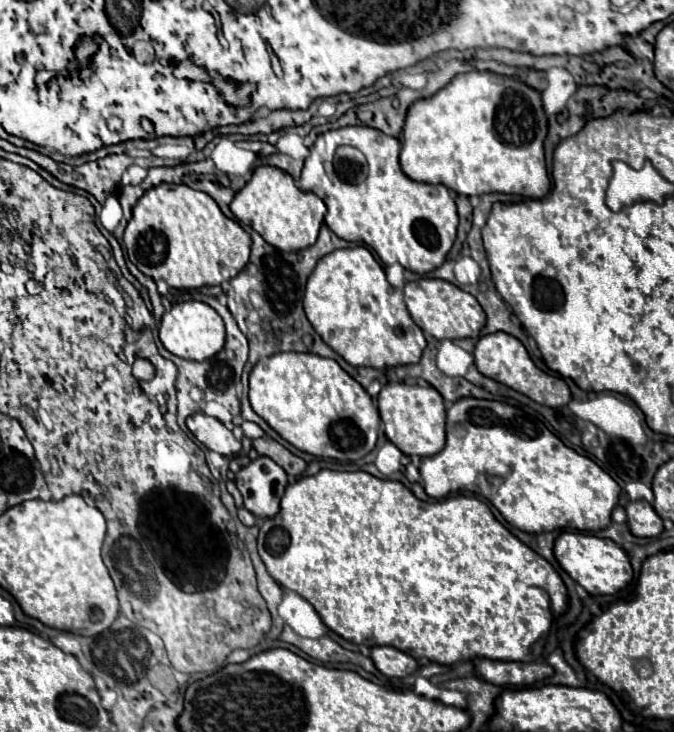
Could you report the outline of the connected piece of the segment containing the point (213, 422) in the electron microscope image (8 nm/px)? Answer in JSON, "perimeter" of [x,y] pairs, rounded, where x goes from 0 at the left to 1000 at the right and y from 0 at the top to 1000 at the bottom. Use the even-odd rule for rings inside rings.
{"perimeter":[[[286,564],[277,570],[280,589],[313,616],[328,622],[349,622],[358,613],[358,602],[319,570],[304,564]]]}

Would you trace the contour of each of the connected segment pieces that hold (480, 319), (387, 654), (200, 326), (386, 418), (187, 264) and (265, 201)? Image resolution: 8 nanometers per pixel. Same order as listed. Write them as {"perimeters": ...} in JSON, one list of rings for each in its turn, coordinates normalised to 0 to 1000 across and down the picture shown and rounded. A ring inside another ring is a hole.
{"perimeters":[[[[631,381],[601,387],[601,414],[610,428],[610,436],[645,463],[690,463],[711,460],[711,452],[720,444],[720,428],[708,408],[678,389],[657,381]]],[[[553,884],[550,900],[574,925],[604,925],[622,914],[622,903],[586,884]]],[[[272,411],[260,414],[248,428],[242,428],[239,447],[236,447],[236,463],[257,485],[272,490],[310,490],[310,485],[319,485],[328,480],[328,469],[334,469],[334,444],[325,428],[298,411]]],[[[577,523],[565,531],[559,556],[571,581],[571,594],[589,605],[601,622],[645,622],[660,608],[660,553],[645,529]]],[[[257,250],[224,255],[206,269],[203,280],[197,283],[197,296],[188,305],[182,332],[191,354],[209,373],[230,384],[245,381],[260,395],[295,395],[301,389],[326,389],[340,384],[366,362],[372,343],[372,324],[364,318],[364,313],[346,299],[337,299],[307,264]]],[[[384,225],[366,253],[349,264],[340,283],[361,307],[375,310],[396,332],[405,332],[405,337],[417,343],[447,343],[461,337],[470,329],[485,288],[482,277],[467,264],[447,261],[429,236],[402,225]]]]}

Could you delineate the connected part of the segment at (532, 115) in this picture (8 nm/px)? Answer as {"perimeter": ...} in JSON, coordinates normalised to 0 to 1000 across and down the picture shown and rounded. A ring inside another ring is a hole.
{"perimeter":[[[696,97],[696,100],[681,100],[675,102],[660,119],[654,119],[642,133],[634,135],[622,135],[616,138],[607,149],[604,149],[604,160],[601,160],[601,171],[595,179],[595,212],[592,212],[592,223],[598,236],[613,245],[613,247],[628,247],[628,250],[639,250],[639,253],[660,253],[663,258],[672,258],[675,264],[684,266],[717,266],[717,264],[764,264],[764,266],[776,266],[776,269],[809,269],[818,258],[818,247],[812,242],[812,225],[809,225],[809,212],[806,212],[806,193],[812,187],[812,160],[803,143],[803,127],[785,116],[779,116],[770,108],[752,105],[752,102],[737,102],[731,97]]]}

